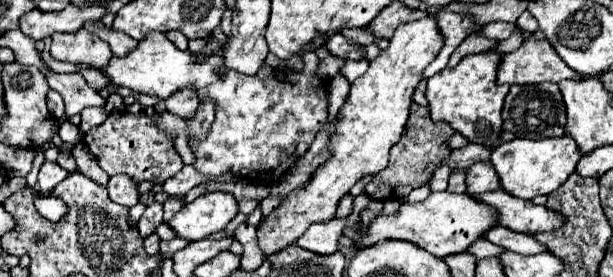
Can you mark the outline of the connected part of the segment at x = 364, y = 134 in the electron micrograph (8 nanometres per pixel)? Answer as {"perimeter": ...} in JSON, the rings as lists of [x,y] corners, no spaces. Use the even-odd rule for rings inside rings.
{"perimeter":[[[424,17],[420,21],[404,23],[394,31],[390,45],[370,61],[368,71],[350,85],[350,95],[340,107],[338,123],[330,135],[332,157],[324,161],[306,187],[290,193],[280,205],[260,221],[258,225],[258,247],[264,255],[286,249],[312,225],[334,219],[338,201],[350,193],[362,177],[382,171],[388,165],[388,151],[402,137],[412,93],[422,79],[422,71],[436,59],[444,39],[436,27],[436,17]]]}

